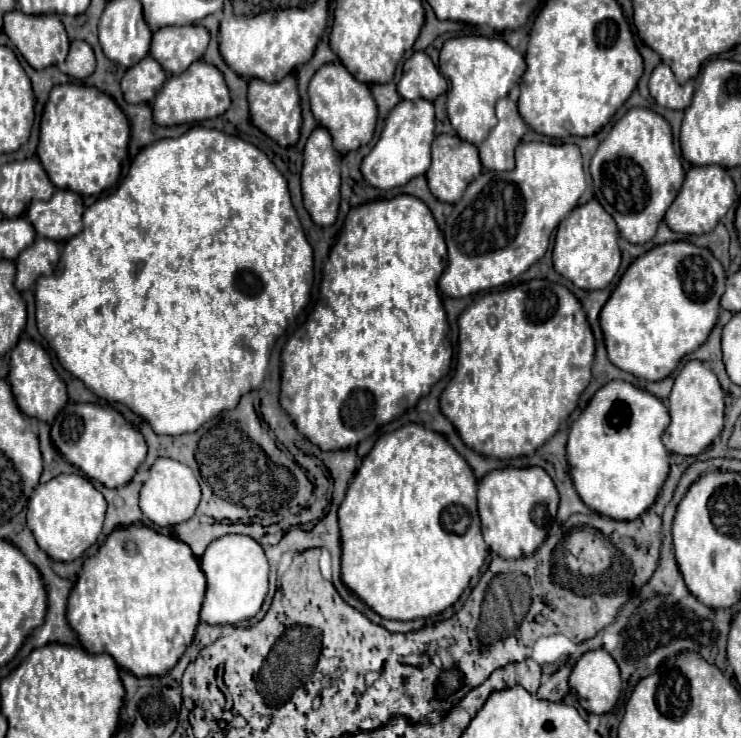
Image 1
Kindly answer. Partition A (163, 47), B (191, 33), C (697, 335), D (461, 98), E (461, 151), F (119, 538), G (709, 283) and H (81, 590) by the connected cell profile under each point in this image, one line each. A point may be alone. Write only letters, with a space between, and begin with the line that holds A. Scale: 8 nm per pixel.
A B
C G
D
E
F H

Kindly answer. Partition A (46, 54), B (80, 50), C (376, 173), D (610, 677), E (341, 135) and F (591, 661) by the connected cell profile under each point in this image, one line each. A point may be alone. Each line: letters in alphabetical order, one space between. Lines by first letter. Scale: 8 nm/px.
A
B
C
D F
E

